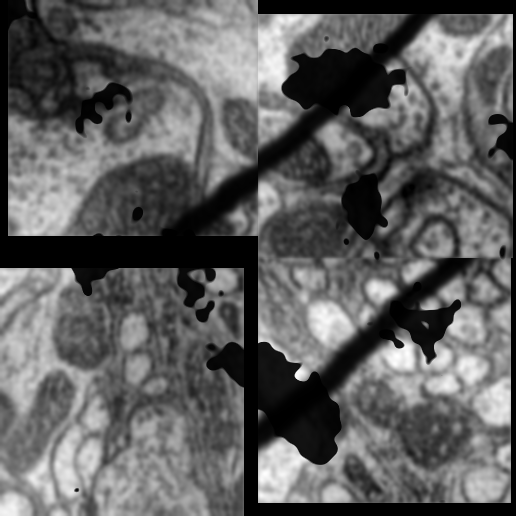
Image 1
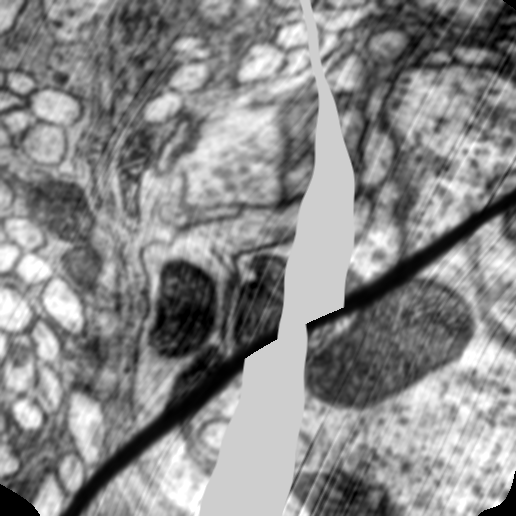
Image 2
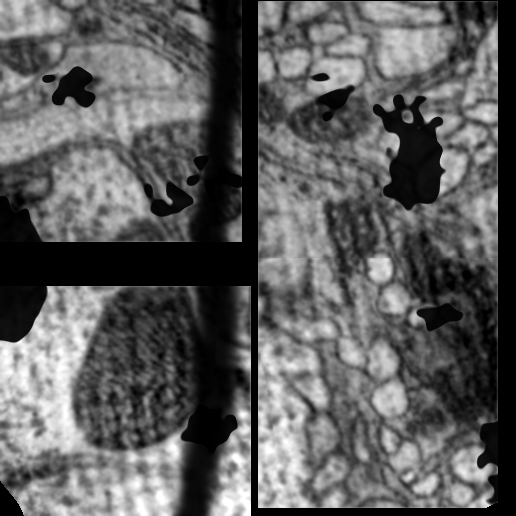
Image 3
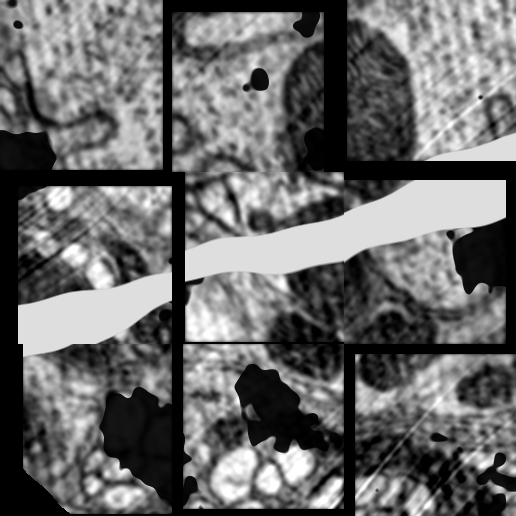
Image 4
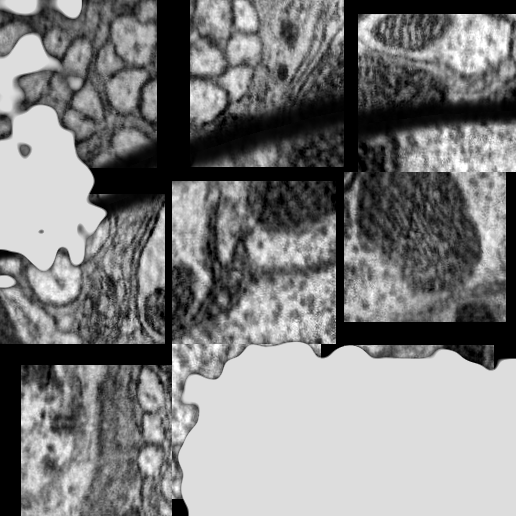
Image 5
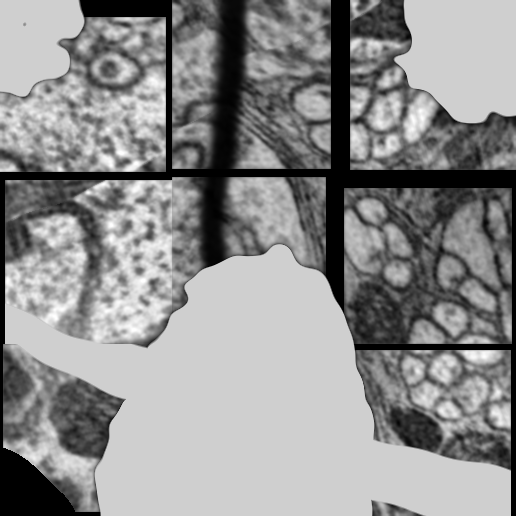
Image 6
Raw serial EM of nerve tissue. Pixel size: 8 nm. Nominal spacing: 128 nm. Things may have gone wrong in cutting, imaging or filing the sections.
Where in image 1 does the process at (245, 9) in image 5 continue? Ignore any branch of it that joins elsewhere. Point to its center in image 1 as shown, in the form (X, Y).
(379, 292)

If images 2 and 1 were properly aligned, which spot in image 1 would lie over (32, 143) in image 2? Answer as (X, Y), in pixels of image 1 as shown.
(485, 473)

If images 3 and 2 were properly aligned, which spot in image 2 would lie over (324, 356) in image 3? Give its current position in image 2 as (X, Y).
(305, 105)

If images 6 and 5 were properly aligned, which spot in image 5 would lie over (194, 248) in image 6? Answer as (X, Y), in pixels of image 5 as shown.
(296, 296)

